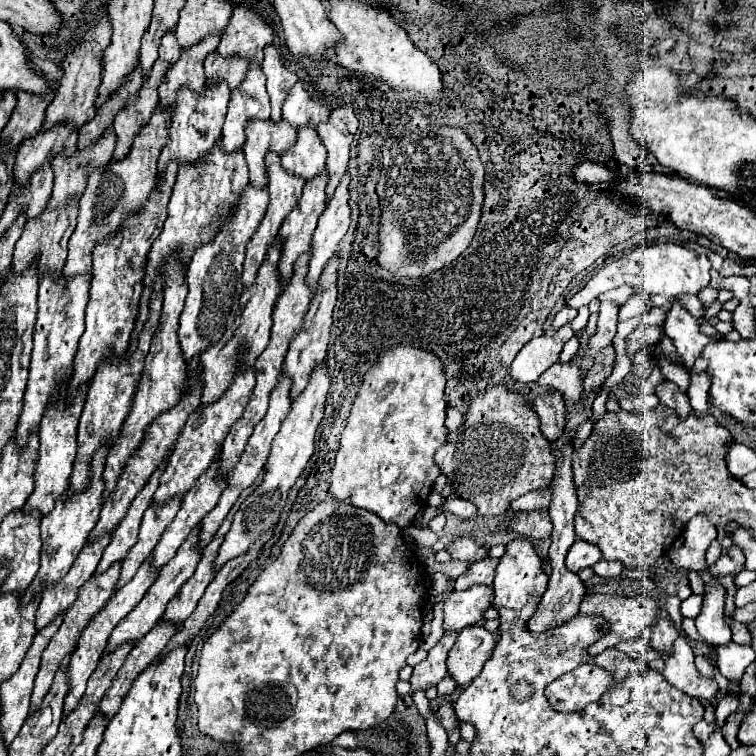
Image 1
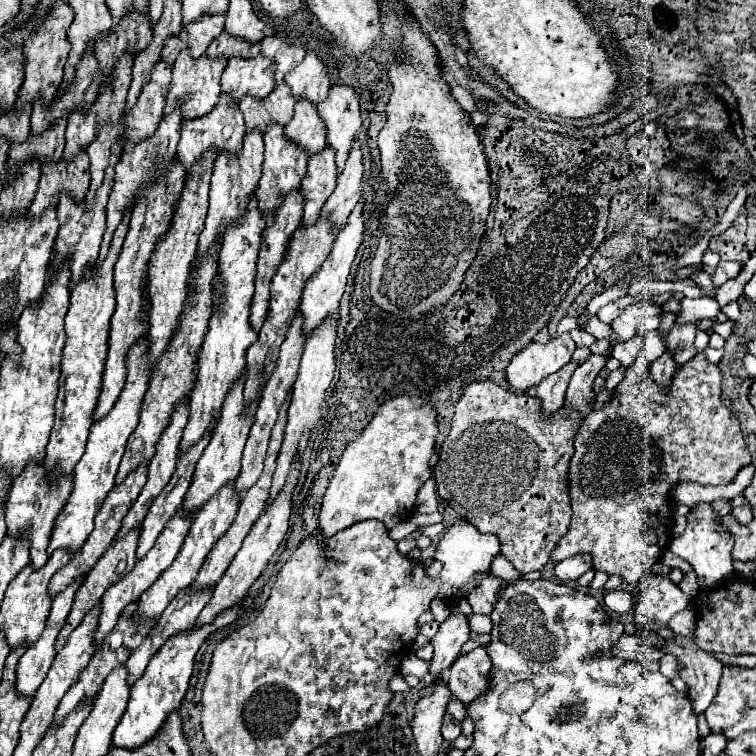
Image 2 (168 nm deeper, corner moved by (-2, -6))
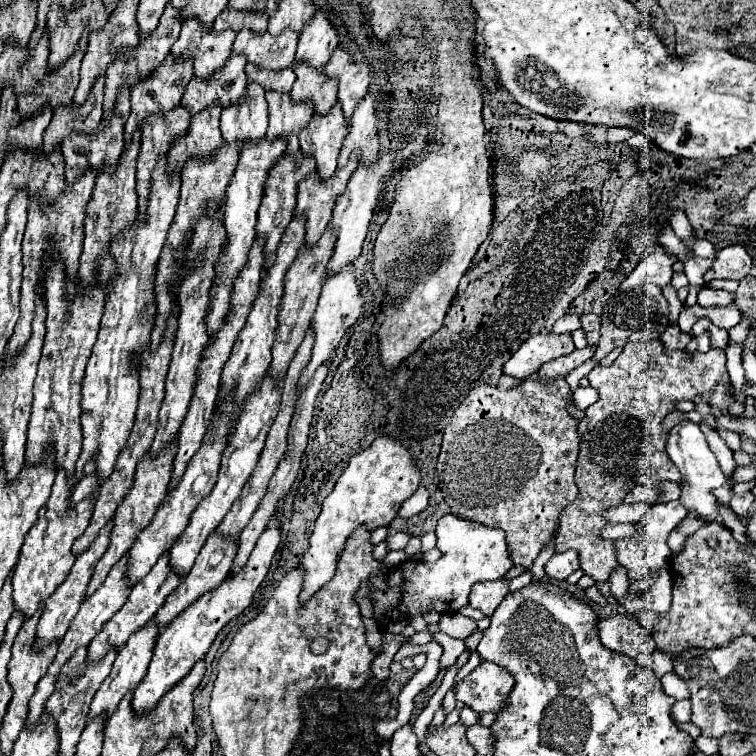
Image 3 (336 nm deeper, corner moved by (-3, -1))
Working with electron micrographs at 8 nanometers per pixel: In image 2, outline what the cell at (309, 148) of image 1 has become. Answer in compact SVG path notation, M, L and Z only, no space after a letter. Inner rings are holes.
M299 100L295 104L295 114L285 124L285 134L307 150L307 154L317 154L325 148L325 122L317 116L317 108L311 102Z

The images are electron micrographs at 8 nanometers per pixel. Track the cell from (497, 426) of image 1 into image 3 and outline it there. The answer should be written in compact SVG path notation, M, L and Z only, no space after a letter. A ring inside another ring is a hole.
M530 377L506 391L482 383L464 397L444 431L442 451L436 463L438 487L444 501L458 517L506 531L512 561L524 569L530 569L540 551L552 541L562 511L578 495L574 483L578 419L574 419L566 409L570 401L572 389L564 379L554 379L554 383L542 385L536 377Z

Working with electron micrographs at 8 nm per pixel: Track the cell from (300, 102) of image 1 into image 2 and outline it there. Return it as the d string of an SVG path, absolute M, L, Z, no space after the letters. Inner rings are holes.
M309 50L305 60L295 70L285 74L285 82L291 86L293 96L297 100L299 96L305 96L313 104L325 100L331 86L327 76L327 66L323 64L323 60L315 50Z

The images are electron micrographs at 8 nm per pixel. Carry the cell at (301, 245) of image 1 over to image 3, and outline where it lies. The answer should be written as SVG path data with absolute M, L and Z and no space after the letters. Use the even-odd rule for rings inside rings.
M338 103L334 105L334 111L326 115L326 119L314 119L310 121L310 127L302 131L302 155L310 155L316 161L316 171L322 179L330 179L336 171L338 155L344 145L346 137L346 121L342 119L342 111L338 111Z

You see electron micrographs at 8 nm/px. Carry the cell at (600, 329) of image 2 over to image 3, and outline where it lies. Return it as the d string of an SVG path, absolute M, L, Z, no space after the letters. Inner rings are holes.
M566 313L566 315L562 315L556 323L554 323L554 333L572 333L572 331L576 331L576 329L580 329L582 327L582 323L580 323L580 317L576 317L576 315L570 315L570 313Z

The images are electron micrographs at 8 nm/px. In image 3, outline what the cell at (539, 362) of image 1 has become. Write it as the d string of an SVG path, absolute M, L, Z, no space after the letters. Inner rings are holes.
M538 333L538 335L532 335L508 359L508 363L504 365L504 373L524 381L526 377L538 373L538 369L544 363L548 363L552 359L558 359L562 355L568 355L574 349L576 347L574 347L574 341L572 341L570 333L562 333L562 335L556 335L556 333L540 335Z

